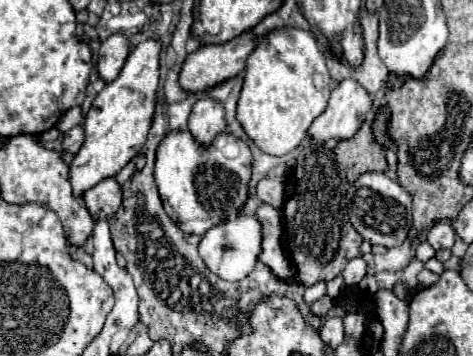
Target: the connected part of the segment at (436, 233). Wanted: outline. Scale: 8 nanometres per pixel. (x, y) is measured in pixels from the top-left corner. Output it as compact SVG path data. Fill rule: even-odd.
M436 222L430 230L428 230L428 242L434 250L442 250L442 248L452 248L454 240L456 240L456 232L448 222Z

